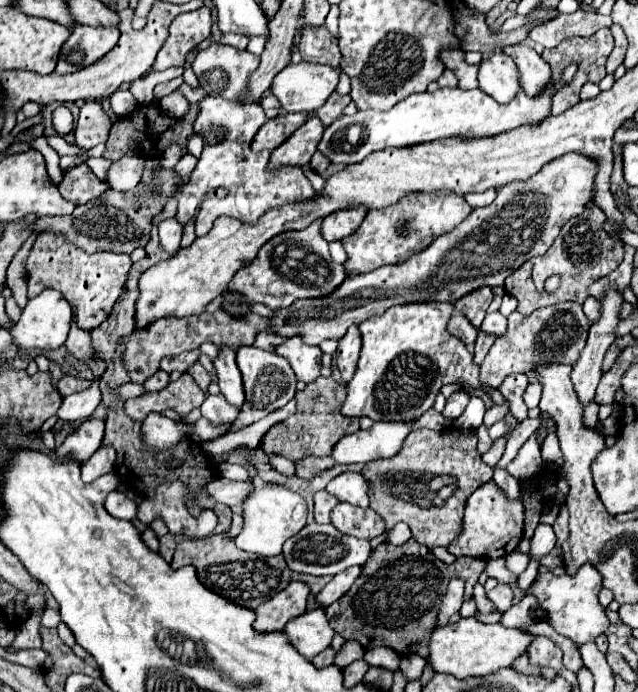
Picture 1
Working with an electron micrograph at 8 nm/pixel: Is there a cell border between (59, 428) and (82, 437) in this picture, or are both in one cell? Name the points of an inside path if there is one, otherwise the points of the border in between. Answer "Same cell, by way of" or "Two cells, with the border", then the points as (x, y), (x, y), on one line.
Two cells, with the border (56, 447), (61, 446), (61, 444), (63, 444), (63, 442), (67, 439), (67, 436), (69, 434), (72, 434), (82, 424), (82, 421)

